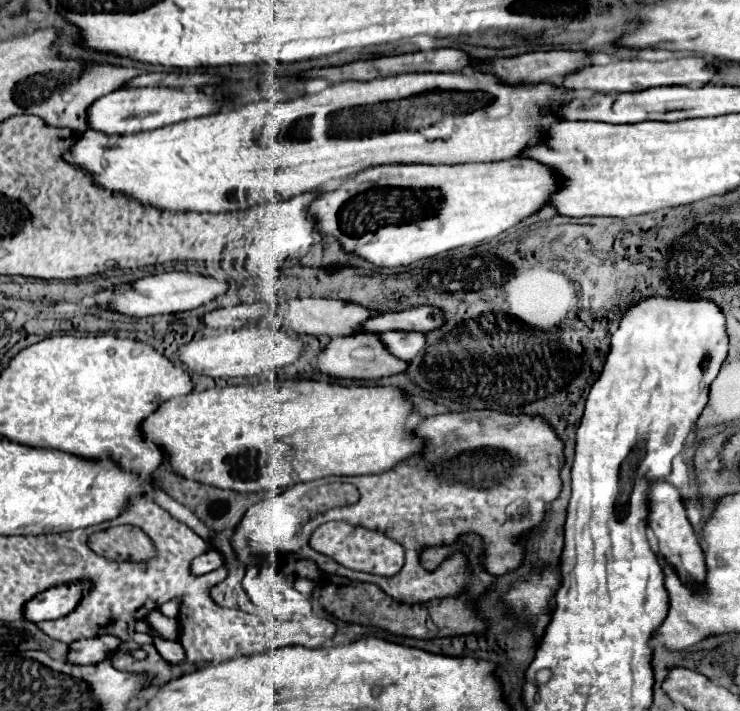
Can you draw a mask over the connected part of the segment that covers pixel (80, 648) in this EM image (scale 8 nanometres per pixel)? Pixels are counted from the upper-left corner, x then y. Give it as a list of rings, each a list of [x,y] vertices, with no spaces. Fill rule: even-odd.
[[[100,636],[94,640],[80,640],[70,644],[68,662],[76,664],[100,664],[110,658],[110,652],[118,650],[120,640],[116,636]]]

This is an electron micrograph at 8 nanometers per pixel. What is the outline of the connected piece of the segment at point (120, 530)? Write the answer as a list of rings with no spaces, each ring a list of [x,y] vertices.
[[[114,526],[96,532],[88,544],[94,552],[100,552],[104,558],[120,556],[122,560],[146,560],[154,554],[152,542],[134,526]]]

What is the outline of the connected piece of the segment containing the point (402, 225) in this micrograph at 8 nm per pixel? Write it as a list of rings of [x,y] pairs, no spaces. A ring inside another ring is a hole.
[[[510,158],[488,164],[386,164],[366,174],[346,180],[336,190],[324,192],[310,212],[318,220],[320,232],[336,236],[348,252],[372,262],[374,266],[408,266],[422,258],[434,258],[460,246],[490,242],[518,222],[540,212],[560,190],[562,176],[534,158]]]

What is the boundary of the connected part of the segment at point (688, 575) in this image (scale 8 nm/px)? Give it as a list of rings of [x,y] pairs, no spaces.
[[[668,480],[664,482],[654,482],[650,486],[650,516],[648,516],[648,526],[658,538],[660,554],[668,560],[668,564],[676,570],[678,578],[696,588],[706,580],[706,562],[704,562],[704,552],[698,544],[698,538],[694,534],[694,528],[686,516],[686,508],[682,502],[682,496],[676,486],[672,486]]]

